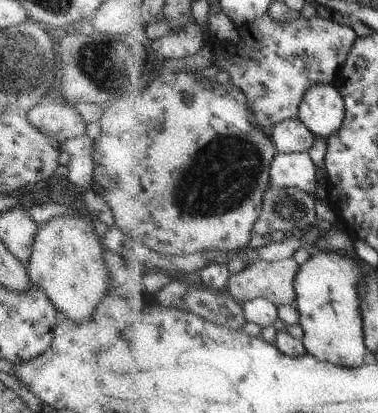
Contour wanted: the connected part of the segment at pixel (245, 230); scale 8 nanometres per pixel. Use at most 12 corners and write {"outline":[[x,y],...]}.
{"outline":[[167,73],[104,106],[94,186],[165,255],[250,247],[278,146]]}

